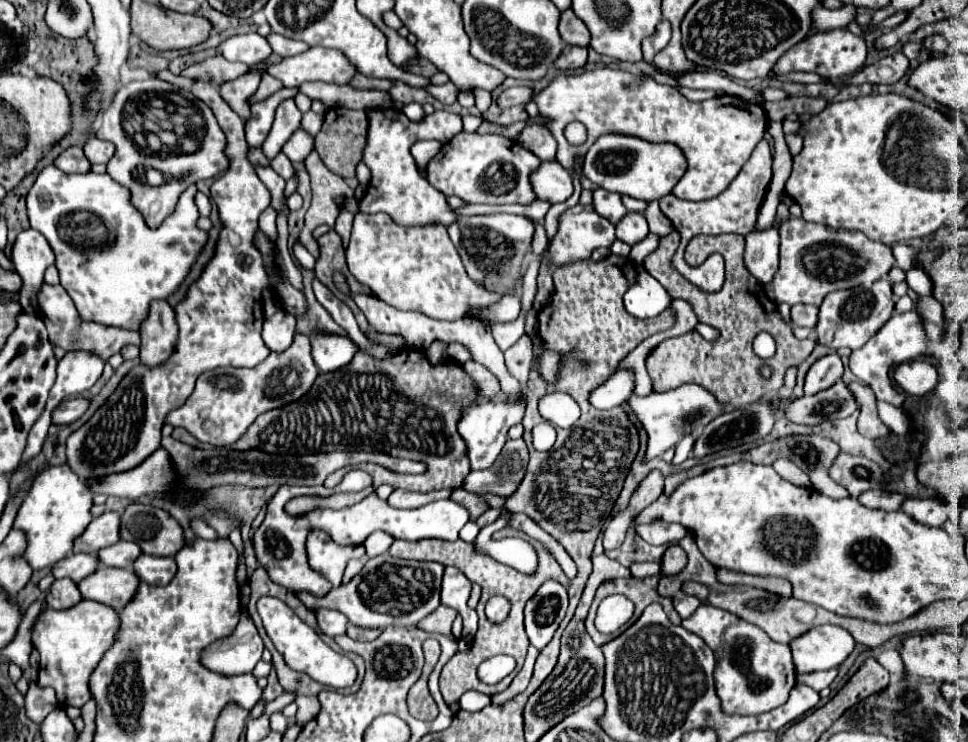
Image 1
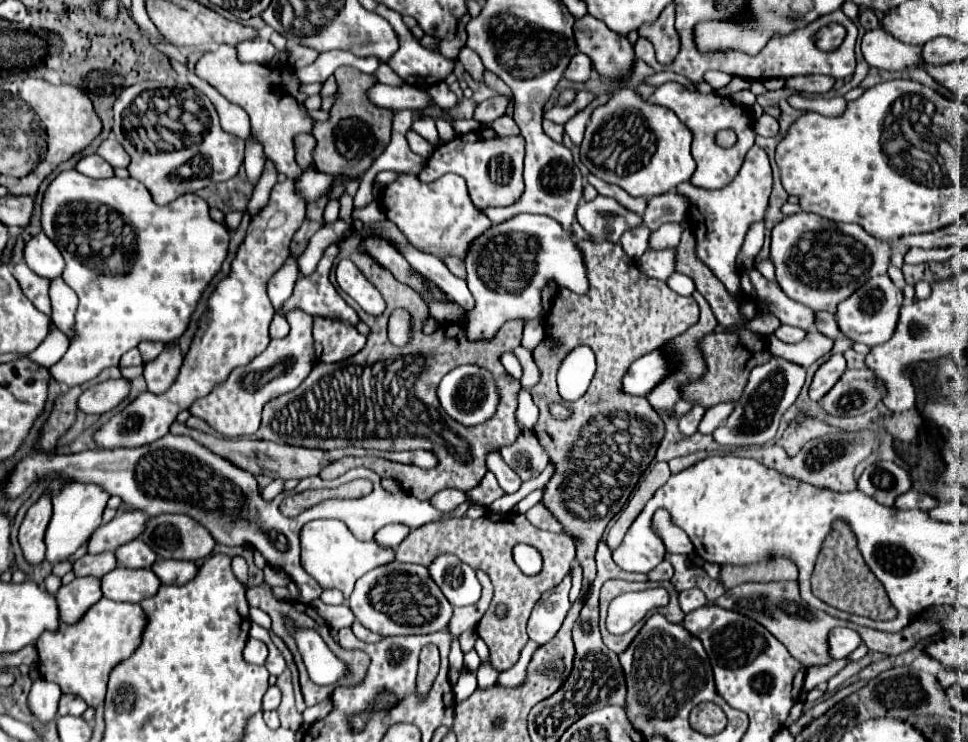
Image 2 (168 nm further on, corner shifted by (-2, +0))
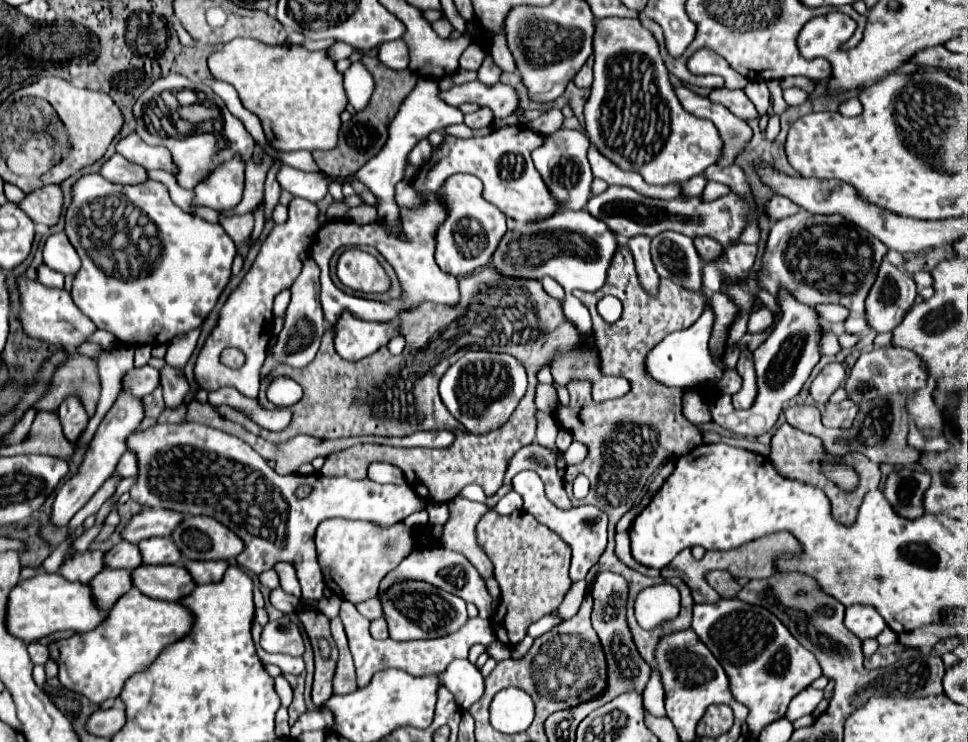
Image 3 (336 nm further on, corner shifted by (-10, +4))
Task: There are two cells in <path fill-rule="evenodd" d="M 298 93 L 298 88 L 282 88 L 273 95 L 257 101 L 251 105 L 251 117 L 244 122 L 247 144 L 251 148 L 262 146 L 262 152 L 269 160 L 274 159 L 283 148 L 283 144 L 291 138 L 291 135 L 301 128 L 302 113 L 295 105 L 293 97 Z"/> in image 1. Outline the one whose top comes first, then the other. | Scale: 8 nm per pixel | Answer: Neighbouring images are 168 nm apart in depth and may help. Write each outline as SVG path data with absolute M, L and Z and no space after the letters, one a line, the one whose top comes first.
M282 88L263 101L251 105L251 117L248 122L244 122L246 140L250 148L262 146L271 130L277 106L286 99L295 97L297 93L298 88Z
M293 98L286 99L277 106L271 130L262 144L262 152L269 160L274 159L291 135L301 128L302 113Z

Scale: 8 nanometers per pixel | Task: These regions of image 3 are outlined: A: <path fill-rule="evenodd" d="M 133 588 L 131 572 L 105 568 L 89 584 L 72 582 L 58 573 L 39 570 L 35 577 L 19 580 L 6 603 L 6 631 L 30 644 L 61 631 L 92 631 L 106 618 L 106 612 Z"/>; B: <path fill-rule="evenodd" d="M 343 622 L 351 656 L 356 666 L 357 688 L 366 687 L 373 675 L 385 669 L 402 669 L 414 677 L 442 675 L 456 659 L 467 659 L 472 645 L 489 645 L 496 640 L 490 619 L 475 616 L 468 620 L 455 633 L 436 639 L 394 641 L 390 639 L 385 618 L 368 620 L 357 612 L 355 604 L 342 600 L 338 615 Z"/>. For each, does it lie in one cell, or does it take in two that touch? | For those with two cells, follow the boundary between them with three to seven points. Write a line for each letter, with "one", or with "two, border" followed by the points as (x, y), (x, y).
A: two, border (88, 584), (87, 586), (94, 603), (104, 613)
B: two, border (370, 620), (369, 631), (372, 636), (378, 639), (389, 638)

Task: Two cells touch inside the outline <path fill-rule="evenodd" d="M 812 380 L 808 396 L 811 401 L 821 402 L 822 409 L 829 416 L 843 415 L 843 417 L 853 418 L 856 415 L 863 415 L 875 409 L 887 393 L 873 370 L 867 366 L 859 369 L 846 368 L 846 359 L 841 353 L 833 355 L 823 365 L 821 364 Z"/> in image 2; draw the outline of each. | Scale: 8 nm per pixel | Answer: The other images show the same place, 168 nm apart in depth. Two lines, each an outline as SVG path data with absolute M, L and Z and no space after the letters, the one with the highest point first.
M841 353L833 355L823 365L821 364L808 389L808 396L811 398L811 401L821 402L823 396L827 395L827 392L839 381L845 370L846 359L844 354L842 355Z
M867 366L846 368L839 381L823 396L821 406L829 416L853 418L875 409L886 393L883 383Z

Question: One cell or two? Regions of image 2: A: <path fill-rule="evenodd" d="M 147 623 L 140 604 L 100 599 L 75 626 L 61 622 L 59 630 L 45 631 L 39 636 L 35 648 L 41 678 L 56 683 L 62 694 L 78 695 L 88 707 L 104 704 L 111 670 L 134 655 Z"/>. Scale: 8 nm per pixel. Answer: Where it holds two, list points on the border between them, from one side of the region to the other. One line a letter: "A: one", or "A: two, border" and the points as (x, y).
A: one

